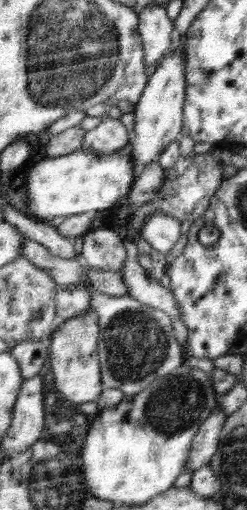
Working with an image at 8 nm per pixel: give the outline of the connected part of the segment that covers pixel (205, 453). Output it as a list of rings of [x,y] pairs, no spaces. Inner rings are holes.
[[[214,409],[201,423],[201,428],[193,441],[193,451],[191,451],[186,469],[194,471],[210,464],[212,457],[218,451],[220,429],[226,416],[221,409]]]

